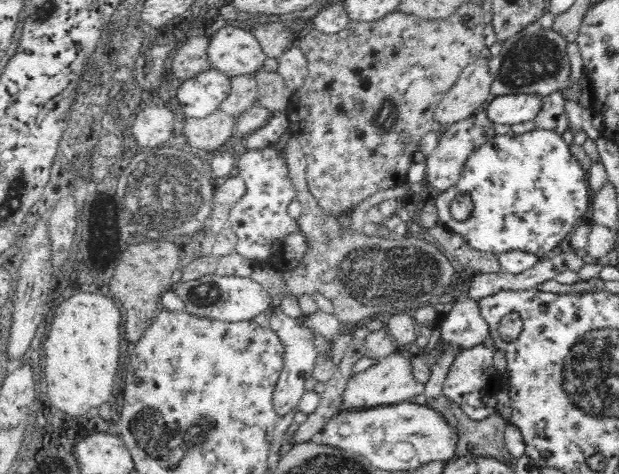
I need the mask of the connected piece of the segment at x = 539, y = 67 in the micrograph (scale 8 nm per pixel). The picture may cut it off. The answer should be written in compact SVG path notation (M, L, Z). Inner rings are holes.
M535 21L501 44L503 49L500 55L489 60L489 69L494 79L491 93L494 97L531 93L546 96L554 91L563 92L572 82L567 54L569 42L552 28L544 29Z

